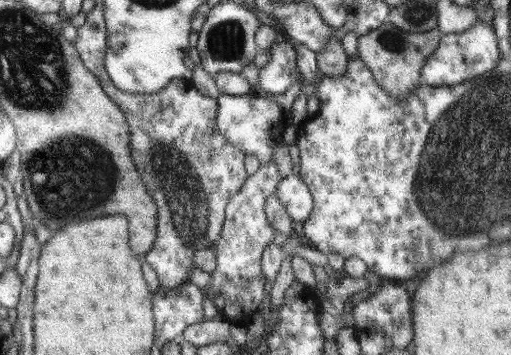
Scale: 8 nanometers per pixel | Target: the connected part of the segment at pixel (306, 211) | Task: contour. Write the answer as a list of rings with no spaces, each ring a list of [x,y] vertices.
[[[295,174],[282,177],[276,194],[296,225],[304,225],[311,215],[314,199],[303,180]]]

